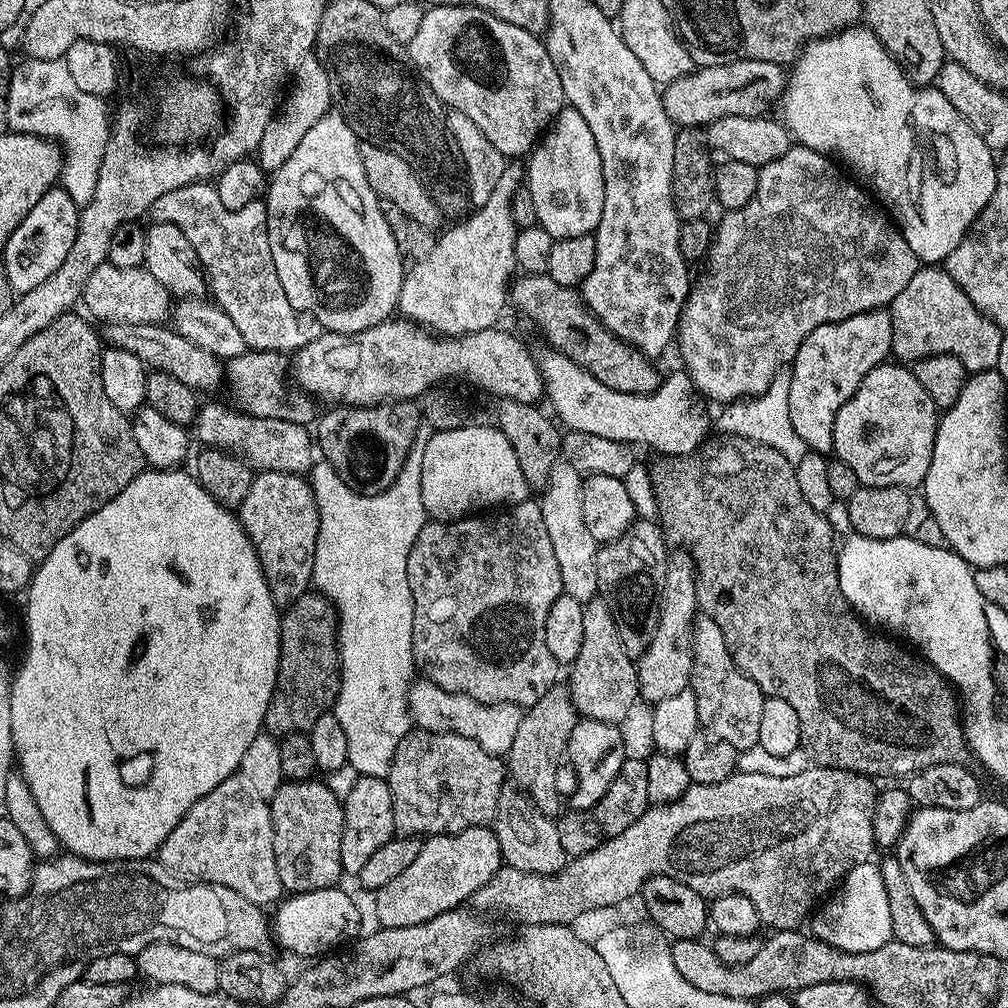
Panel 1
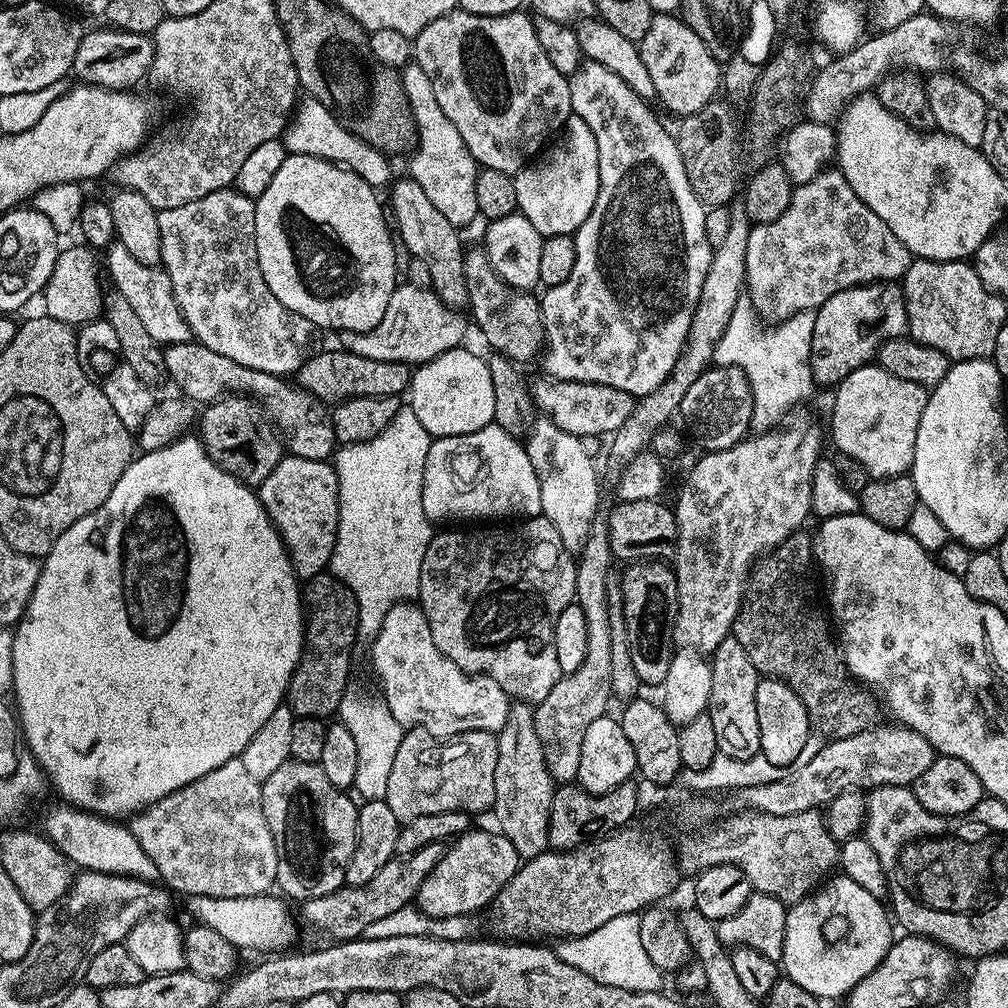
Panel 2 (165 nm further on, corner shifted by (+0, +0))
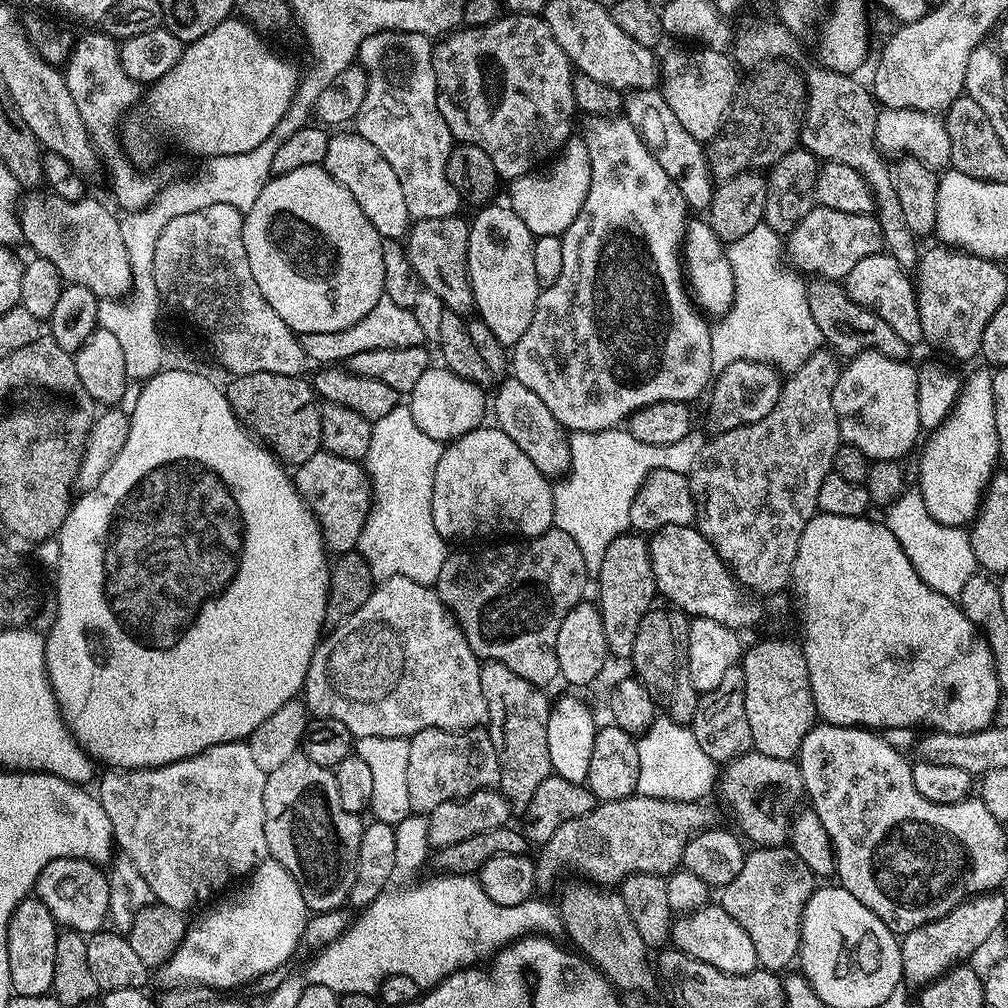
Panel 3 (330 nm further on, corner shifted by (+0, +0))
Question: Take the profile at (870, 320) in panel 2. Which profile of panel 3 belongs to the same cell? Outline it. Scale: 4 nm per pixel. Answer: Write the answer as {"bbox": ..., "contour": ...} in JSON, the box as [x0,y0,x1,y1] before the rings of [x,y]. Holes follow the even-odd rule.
{"bbox":[842,254,923,346],"contour":[[[884,254],[879,258],[858,262],[858,266],[854,266],[854,270],[850,270],[850,274],[844,277],[842,287],[855,304],[863,304],[865,308],[877,312],[898,333],[902,342],[916,346],[923,341],[913,277],[892,255]]]}

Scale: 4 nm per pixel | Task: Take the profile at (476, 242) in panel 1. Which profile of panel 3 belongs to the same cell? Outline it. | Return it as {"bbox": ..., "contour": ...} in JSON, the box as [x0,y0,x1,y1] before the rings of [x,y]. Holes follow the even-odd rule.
{"bbox":[302,298,425,366],"contour":[[[387,298],[380,300],[366,318],[362,318],[354,326],[346,330],[334,330],[326,334],[303,333],[302,343],[304,352],[307,353],[309,361],[320,366],[336,366],[346,362],[354,354],[362,354],[362,350],[394,350],[395,348],[419,348],[425,343],[422,334],[422,326],[414,319],[410,308],[397,306]]]}

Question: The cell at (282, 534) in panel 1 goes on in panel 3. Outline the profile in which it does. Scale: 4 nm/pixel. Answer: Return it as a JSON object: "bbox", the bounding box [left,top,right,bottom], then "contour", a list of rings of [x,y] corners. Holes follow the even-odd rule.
{"bbox":[295,450,370,554],"contour":[[[321,450],[306,458],[295,472],[295,492],[316,520],[324,548],[332,554],[353,551],[359,545],[370,507],[370,482],[363,467],[355,460]]]}

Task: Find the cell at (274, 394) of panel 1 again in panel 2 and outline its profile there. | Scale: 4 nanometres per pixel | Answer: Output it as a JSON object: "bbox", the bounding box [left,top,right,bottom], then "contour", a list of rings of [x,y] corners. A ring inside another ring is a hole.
{"bbox":[298,350,413,406],"contour":[[[347,350],[341,352],[320,352],[308,357],[298,373],[298,383],[314,398],[323,400],[329,406],[354,398],[403,397],[412,381],[413,369],[402,362],[386,362],[374,358],[362,358]]]}

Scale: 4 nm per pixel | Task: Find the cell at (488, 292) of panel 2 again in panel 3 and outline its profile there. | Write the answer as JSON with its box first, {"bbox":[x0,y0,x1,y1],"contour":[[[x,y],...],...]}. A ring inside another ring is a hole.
{"bbox":[406,215,470,314],"contour":[[[463,215],[446,218],[426,218],[411,225],[406,236],[408,257],[414,270],[420,275],[420,283],[425,288],[435,289],[436,276],[440,279],[442,299],[449,309],[461,314],[470,308],[470,283],[468,281],[468,230],[470,227]]]}

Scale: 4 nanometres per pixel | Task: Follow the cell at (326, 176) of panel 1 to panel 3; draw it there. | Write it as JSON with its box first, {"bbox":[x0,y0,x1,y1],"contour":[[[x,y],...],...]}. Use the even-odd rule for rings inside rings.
{"bbox":[242,165,385,334],"contour":[[[321,165],[302,166],[298,170],[290,170],[290,174],[272,176],[258,194],[257,201],[246,212],[242,242],[246,246],[246,258],[250,258],[250,274],[254,274],[254,282],[258,282],[258,290],[262,290],[262,298],[266,298],[270,306],[274,306],[274,314],[278,314],[278,318],[282,318],[282,322],[286,322],[286,326],[290,326],[297,334],[305,332],[326,334],[334,330],[346,330],[362,318],[366,318],[366,314],[370,314],[370,310],[374,310],[374,306],[378,306],[378,302],[385,299],[384,263],[382,262],[384,240],[373,223],[366,218],[366,214],[362,212],[362,207],[355,201],[350,190],[342,182],[336,181]]]}

